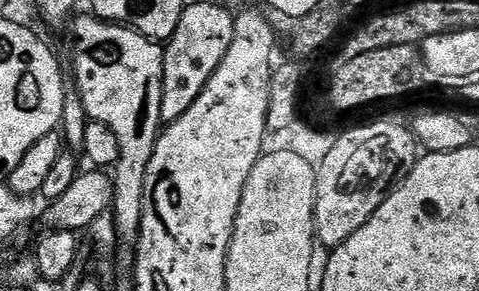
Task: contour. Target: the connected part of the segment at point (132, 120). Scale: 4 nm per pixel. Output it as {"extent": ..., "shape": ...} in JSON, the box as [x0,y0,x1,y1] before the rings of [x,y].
{"extent":[72,16,165,271],"shape":[[[87,16],[77,17],[72,26],[72,74],[76,77],[74,92],[82,100],[82,108],[86,108],[89,119],[98,124],[106,124],[110,132],[114,132],[118,140],[120,158],[114,167],[112,178],[112,208],[110,219],[116,225],[116,238],[124,247],[116,262],[122,269],[131,271],[134,266],[134,250],[140,240],[140,225],[142,224],[142,204],[146,188],[146,168],[150,164],[150,156],[154,156],[156,139],[162,133],[162,94],[163,94],[163,64],[165,47],[161,43],[139,34],[128,26],[115,22],[106,22],[103,18]]]}

